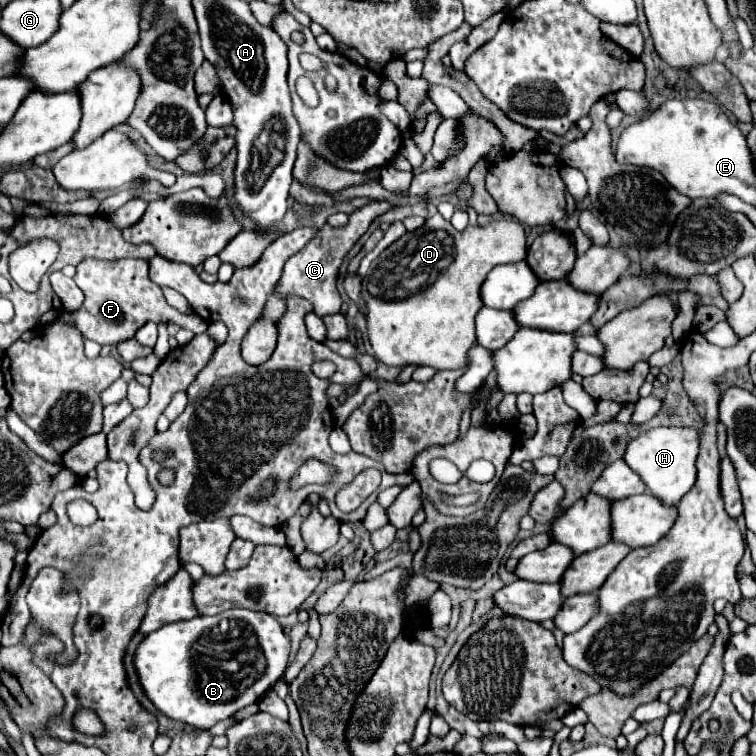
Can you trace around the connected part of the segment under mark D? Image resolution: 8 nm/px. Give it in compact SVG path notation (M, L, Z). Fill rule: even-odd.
M436 213L434 217L428 217L426 223L420 229L416 229L414 233L404 233L396 243L392 243L386 251L382 251L382 255L374 261L376 269L368 277L362 279L362 299L368 305L366 321L368 321L368 335L370 335L370 343L372 343L372 349L374 349L374 357L380 363L394 365L394 367L406 367L406 365L414 365L414 363L416 365L430 365L430 367L434 367L438 371L440 369L462 369L462 367L466 367L466 351L470 351L470 347L476 345L474 317L484 307L484 303L480 299L480 287L482 287L486 275L496 265L506 265L506 263L514 263L514 261L522 261L522 259L526 259L526 233L524 233L524 227L518 221L490 221L484 227L468 225L464 231L456 231L440 213ZM402 287L416 287L418 293L408 295L408 291L402 289Z

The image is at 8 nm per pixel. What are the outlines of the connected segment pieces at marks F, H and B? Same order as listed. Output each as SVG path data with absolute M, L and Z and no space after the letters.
M123 258L118 261L82 261L74 275L76 285L84 293L84 303L78 311L72 311L74 327L86 337L100 345L118 345L120 341L132 339L134 333L148 321L154 323L176 323L200 335L208 329L208 323L198 315L182 315L170 307L164 299L162 289L149 277L149 262L140 258Z
M656 427L656 429L650 429L650 431L642 433L634 441L630 441L630 445L626 449L626 455L624 455L624 461L642 477L642 481L646 483L646 487L652 495L656 495L658 499L662 499L668 505L678 505L680 499L696 483L698 451L700 451L700 431L698 429L694 429L694 427Z
M228 609L212 617L202 615L188 621L170 623L150 633L138 645L134 665L146 695L164 715L194 727L210 729L218 721L232 717L238 709L256 703L264 691L282 677L288 665L288 655L290 637L282 631L282 625L272 615L250 609Z

